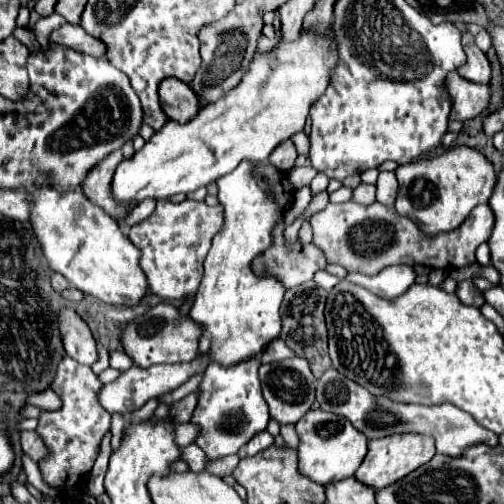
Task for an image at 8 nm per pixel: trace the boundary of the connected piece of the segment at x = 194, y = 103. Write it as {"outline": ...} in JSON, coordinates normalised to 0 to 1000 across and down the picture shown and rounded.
{"outline":[[[325,155],[325,163],[317,163],[317,206],[337,238],[361,246],[381,238],[397,218],[389,183],[377,175],[377,167],[357,163],[353,155]]]}

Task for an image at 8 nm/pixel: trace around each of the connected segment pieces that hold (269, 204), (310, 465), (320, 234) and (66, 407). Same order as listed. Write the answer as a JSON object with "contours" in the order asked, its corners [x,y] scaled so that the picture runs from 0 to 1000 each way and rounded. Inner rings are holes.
{"contours":[[[[476,321],[460,345],[429,357],[433,397],[444,413],[444,448],[421,476],[405,520],[405,552],[377,615],[377,631],[405,643],[409,659],[417,659],[417,714],[444,726],[520,702],[560,651],[552,611],[567,579],[563,563],[536,544],[512,548],[500,536],[504,512],[540,488],[540,456],[560,433],[560,413],[544,385],[516,369],[520,349],[504,329],[504,321]]],[[[611,813],[587,837],[587,853],[595,865],[591,929],[603,944],[611,944],[615,952],[639,964],[663,952],[702,944],[706,929],[718,921],[726,893],[730,893],[730,869],[714,861],[687,829],[675,829],[671,821],[659,821],[659,817]]],[[[694,397],[694,401],[679,401],[679,405],[655,401],[639,421],[627,421],[615,433],[615,444],[623,456],[623,484],[643,500],[647,520],[675,524],[690,540],[718,540],[718,544],[738,548],[738,544],[750,544],[758,532],[778,528],[778,524],[810,524],[810,528],[837,524],[837,528],[873,532],[873,536],[901,536],[901,532],[940,524],[944,520],[944,492],[956,480],[964,480],[980,456],[980,425],[976,425],[976,413],[968,405],[944,409],[909,456],[881,460],[881,464],[869,464],[861,472],[845,472],[813,433],[786,425],[782,413],[758,409],[750,401],[742,401],[738,409],[718,409],[702,397]]],[[[135,706],[123,710],[115,742],[103,758],[103,774],[119,786],[123,810],[111,817],[83,813],[71,849],[75,865],[87,873],[95,889],[95,905],[75,917],[83,948],[99,968],[111,968],[119,984],[159,992],[159,980],[151,976],[155,956],[163,952],[163,944],[179,940],[187,913],[194,909],[198,877],[210,865],[210,857],[218,857],[218,817],[210,817],[190,794],[198,770],[202,758],[179,726],[167,726]]]]}

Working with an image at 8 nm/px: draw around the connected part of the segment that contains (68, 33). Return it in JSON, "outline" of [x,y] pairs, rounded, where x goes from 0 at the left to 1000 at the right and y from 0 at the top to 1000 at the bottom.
{"outline":[[[131,48],[115,60],[107,60],[99,67],[99,83],[119,87],[119,91],[139,91],[143,99],[159,99],[159,103],[190,111],[190,115],[206,111],[206,99],[210,99],[210,91],[198,79],[183,75],[159,52],[147,52],[147,48]]]}

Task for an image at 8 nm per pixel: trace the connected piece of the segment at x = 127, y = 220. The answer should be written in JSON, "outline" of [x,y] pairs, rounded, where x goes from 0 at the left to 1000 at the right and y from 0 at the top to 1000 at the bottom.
{"outline":[[[292,393],[276,407],[272,407],[260,421],[252,423],[244,437],[236,444],[262,450],[264,446],[294,433],[310,411],[310,399]]]}

